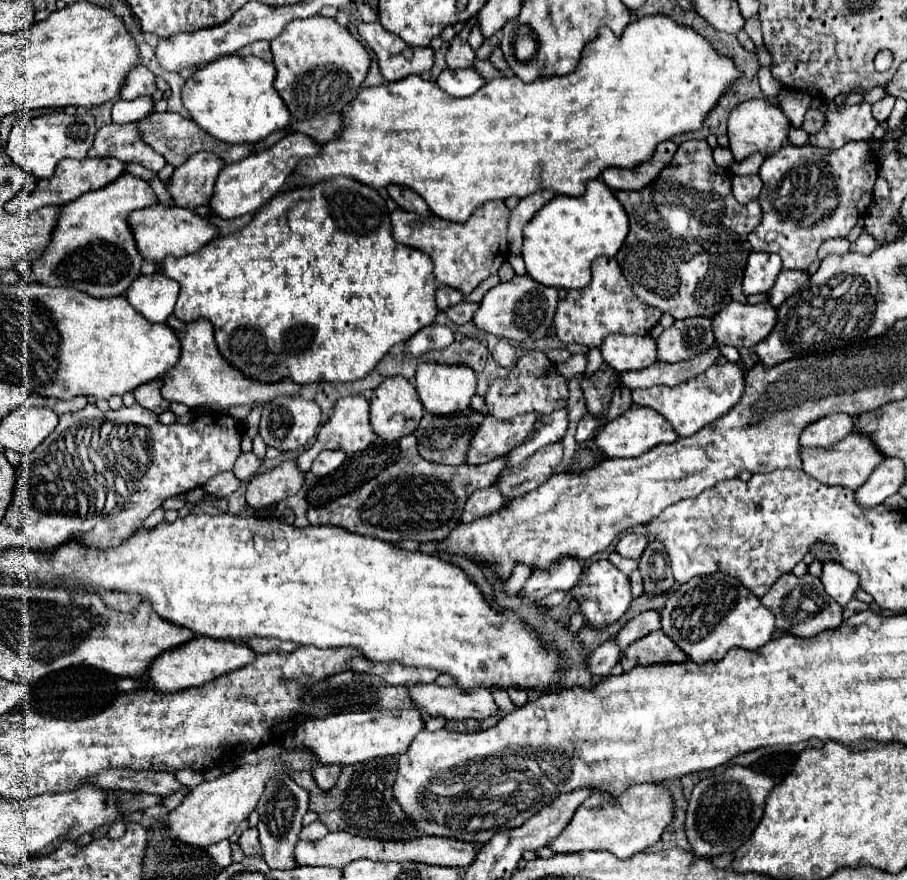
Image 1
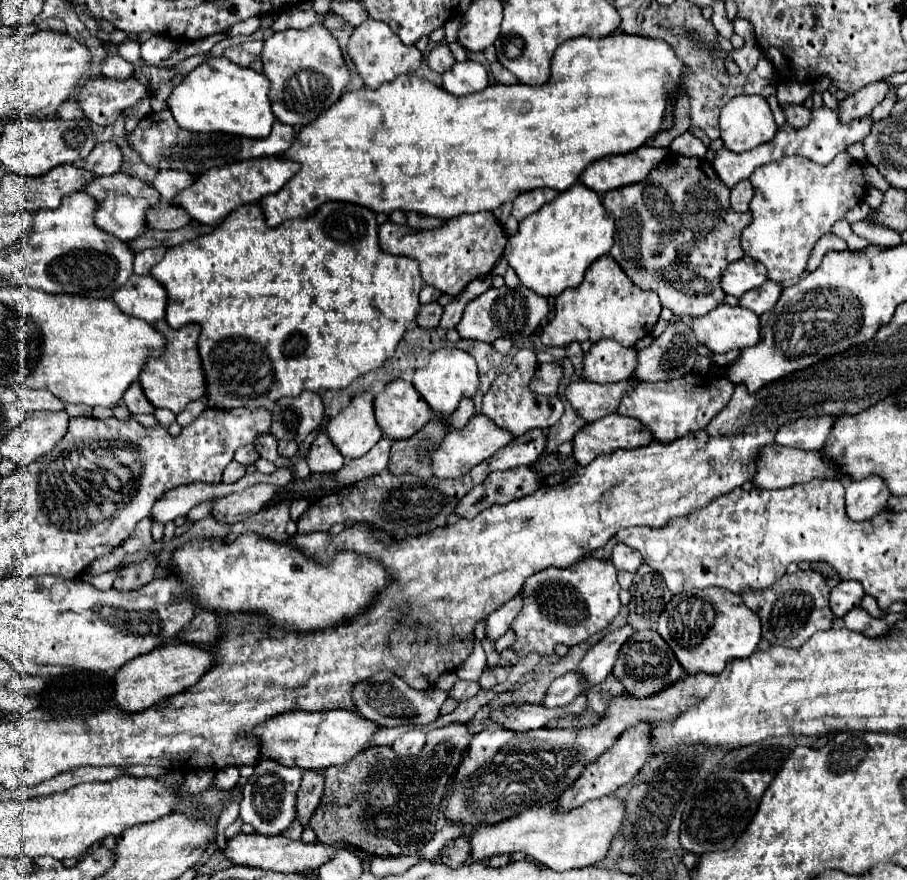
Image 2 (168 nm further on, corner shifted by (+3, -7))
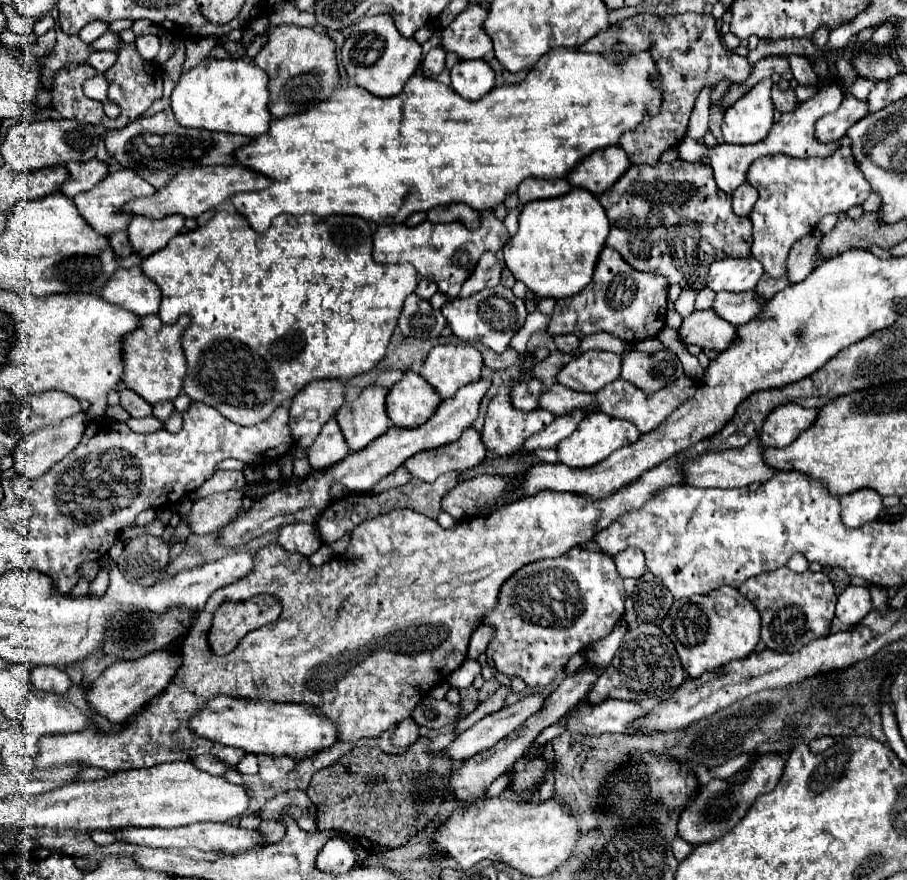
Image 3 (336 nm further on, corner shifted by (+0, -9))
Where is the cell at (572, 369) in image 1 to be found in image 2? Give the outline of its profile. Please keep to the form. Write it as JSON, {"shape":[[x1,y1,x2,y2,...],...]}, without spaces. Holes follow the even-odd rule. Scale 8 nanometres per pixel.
{"shape":[[558,362,540,364,532,382,530,382,530,390,538,392,542,396,554,396,558,390,560,378,562,378,562,368]]}

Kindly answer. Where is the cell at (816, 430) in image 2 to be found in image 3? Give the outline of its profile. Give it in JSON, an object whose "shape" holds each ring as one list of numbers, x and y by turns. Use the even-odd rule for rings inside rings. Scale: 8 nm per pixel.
{"shape":[[797,404,779,406,769,418,759,434,767,448,787,448,799,438,801,432,809,430,817,420,817,410,809,410]]}

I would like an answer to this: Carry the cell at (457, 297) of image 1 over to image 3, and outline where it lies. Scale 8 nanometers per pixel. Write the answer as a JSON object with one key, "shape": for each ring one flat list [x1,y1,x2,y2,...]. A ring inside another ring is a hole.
{"shape":[[423,278,423,280,419,280,419,286,417,286,417,296,419,298,425,298,425,300,429,300,435,292,437,292,437,284,435,282,429,282,427,278]]}

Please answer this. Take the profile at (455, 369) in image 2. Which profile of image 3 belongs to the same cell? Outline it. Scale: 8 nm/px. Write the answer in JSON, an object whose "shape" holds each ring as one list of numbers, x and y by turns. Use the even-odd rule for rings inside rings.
{"shape":[[445,344,431,348,419,374,433,386,441,400,481,378,483,358,473,344]]}

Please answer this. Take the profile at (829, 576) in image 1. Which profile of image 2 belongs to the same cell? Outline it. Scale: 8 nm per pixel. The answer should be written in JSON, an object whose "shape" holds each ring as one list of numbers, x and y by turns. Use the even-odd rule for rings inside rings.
{"shape":[[842,580,830,592,830,608,836,614,836,618,842,618,846,616,846,612,850,612,850,608,860,606,862,596,864,596,864,590,856,580]]}

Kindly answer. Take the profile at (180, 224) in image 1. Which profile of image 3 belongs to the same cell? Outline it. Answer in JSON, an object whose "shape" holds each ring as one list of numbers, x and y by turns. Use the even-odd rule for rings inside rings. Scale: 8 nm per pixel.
{"shape":[[119,170,119,172,109,172,109,178,103,178,97,186,93,186,93,190,85,190,81,194,77,194,73,198,73,202,77,204,81,216,85,218,85,222,97,230,103,236,109,236,117,230,127,230,133,214,125,214,125,204,135,200,135,198,145,198,145,196,153,196,155,190,153,186,149,186,141,176,133,174,133,170]]}

